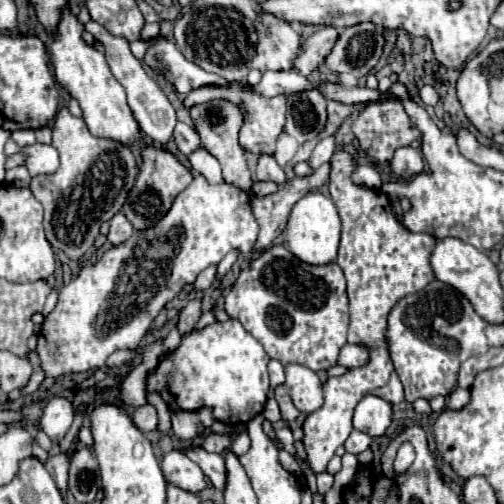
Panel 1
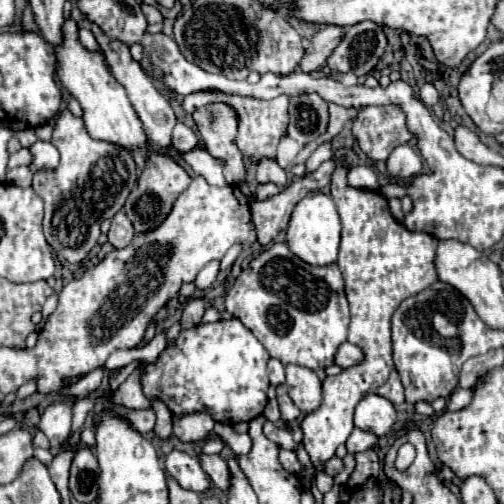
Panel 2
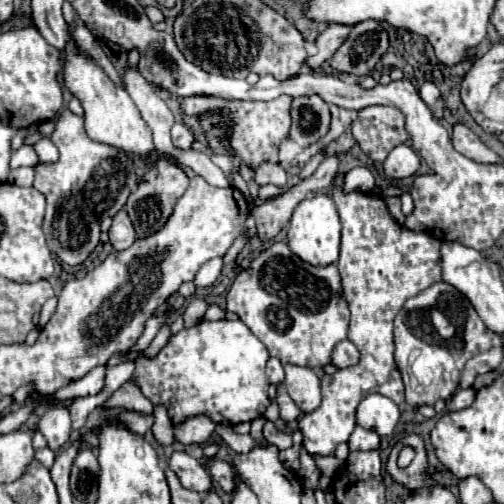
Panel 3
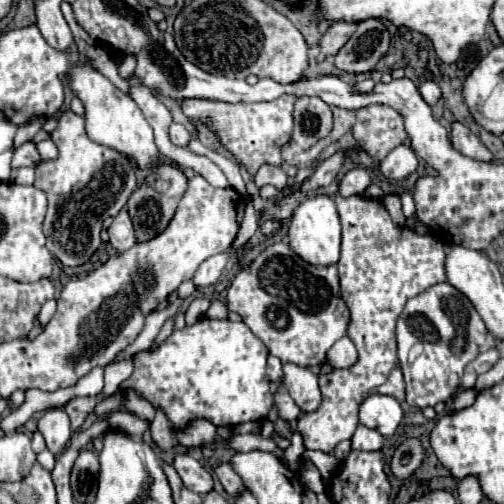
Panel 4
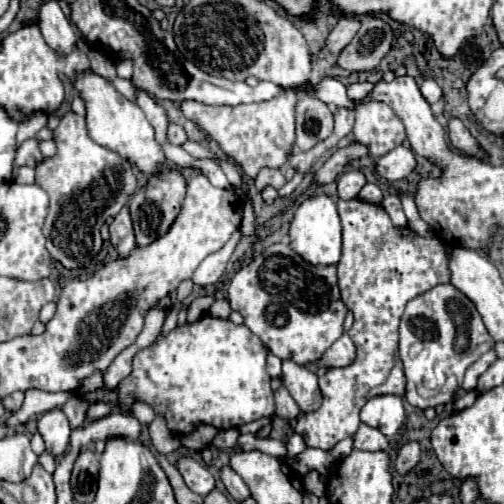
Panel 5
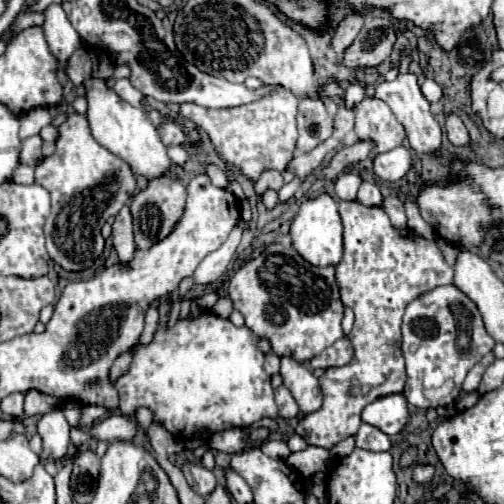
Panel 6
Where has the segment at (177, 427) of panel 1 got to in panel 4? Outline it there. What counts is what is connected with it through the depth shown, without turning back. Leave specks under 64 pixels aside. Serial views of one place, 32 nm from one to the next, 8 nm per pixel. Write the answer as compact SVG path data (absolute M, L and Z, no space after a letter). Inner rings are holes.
M194 420L186 430L176 432L176 436L182 446L202 448L216 440L216 426L210 424L208 420Z

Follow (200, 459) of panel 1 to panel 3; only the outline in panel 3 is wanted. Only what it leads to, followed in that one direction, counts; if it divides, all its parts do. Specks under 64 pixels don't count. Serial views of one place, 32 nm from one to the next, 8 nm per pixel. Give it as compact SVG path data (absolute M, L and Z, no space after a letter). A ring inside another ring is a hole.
M214 460L214 462L210 462L208 472L210 472L212 478L222 486L224 492L232 494L232 492L236 490L240 478L236 476L236 472L234 472L234 468L232 468L230 464L226 464L226 462L222 462L222 460Z

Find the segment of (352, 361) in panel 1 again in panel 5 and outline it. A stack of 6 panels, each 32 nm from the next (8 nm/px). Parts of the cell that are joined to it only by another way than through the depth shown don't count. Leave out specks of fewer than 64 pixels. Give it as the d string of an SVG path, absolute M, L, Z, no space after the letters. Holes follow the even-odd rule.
M344 334L340 340L336 340L316 362L316 368L340 368L348 366L354 360L354 344L350 344L350 338Z

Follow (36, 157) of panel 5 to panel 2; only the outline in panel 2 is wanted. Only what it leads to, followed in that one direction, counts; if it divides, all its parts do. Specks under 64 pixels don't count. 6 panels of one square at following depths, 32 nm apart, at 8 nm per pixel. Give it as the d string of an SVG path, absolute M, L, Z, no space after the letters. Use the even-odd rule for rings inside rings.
M20 148L18 152L14 152L12 156L10 156L10 168L16 168L16 166L30 166L34 162L34 156L32 156L32 152L28 150L28 148Z

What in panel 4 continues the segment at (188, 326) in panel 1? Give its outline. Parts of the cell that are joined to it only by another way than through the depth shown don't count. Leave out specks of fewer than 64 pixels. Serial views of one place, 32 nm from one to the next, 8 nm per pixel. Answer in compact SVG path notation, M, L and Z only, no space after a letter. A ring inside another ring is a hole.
M196 298L196 300L192 300L190 306L188 306L188 310L186 310L186 324L192 326L192 324L196 324L200 318L204 318L204 312L206 312L206 308L210 306L210 302L212 302L212 300L208 300L208 298Z

